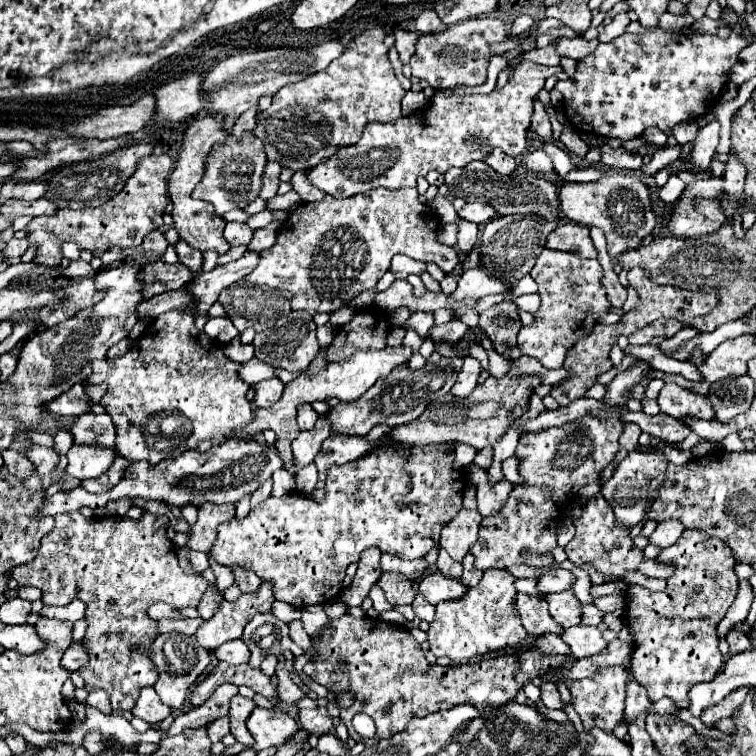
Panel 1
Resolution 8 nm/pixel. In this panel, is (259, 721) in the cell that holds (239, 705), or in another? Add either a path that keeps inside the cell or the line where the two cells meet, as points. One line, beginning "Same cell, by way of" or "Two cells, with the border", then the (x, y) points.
Two cells, with the border (253, 749), (253, 747), (255, 746), (255, 741), (253, 741), (252, 735), (248, 730), (247, 721), (248, 718), (252, 715), (254, 708), (257, 707)

